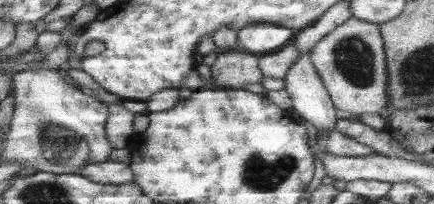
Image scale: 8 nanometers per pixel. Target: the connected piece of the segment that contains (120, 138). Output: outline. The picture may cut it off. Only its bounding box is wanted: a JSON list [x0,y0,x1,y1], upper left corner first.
[107,101,135,149]

